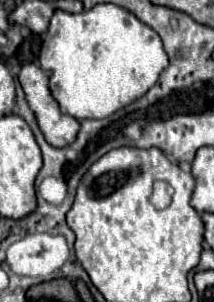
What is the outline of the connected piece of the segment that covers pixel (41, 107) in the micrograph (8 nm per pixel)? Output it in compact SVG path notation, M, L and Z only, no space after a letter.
M27 63L19 73L19 83L23 85L29 107L35 111L37 123L47 143L59 149L71 145L77 139L79 121L59 111L59 103L49 91L49 73L35 63Z

